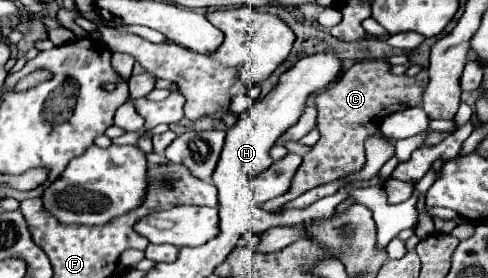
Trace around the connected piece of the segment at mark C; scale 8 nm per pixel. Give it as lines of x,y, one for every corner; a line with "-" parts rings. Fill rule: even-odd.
361,60
355,62
349,70
341,74
337,82
317,94
317,130
321,138
317,144
303,156
303,164
299,166
295,178
291,180
291,188
269,202
263,204
267,212
281,210
287,202
295,200
297,196
305,194
311,188
321,184
339,180
363,168
365,164
365,140
369,136
379,136
379,120
387,114
419,106
421,94
427,86
427,72
421,70
417,76
397,76
391,72
389,62
385,60

